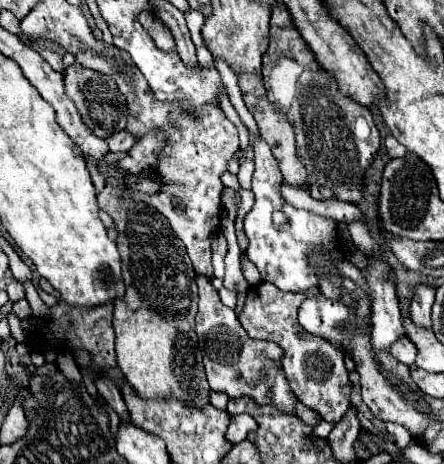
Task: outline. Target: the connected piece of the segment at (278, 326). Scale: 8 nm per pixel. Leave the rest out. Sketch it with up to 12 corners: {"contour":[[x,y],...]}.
{"contour":[[262,281],[238,317],[284,349],[300,403],[338,423],[350,403],[344,353],[298,323],[304,293]]}

